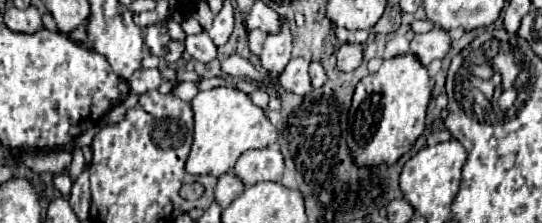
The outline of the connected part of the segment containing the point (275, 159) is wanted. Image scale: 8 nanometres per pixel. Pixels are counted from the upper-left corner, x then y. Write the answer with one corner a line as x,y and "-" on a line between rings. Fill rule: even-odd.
276,147
246,151
234,167
234,175
244,185
256,185
262,181
278,183
282,179
282,173
284,173
284,157

